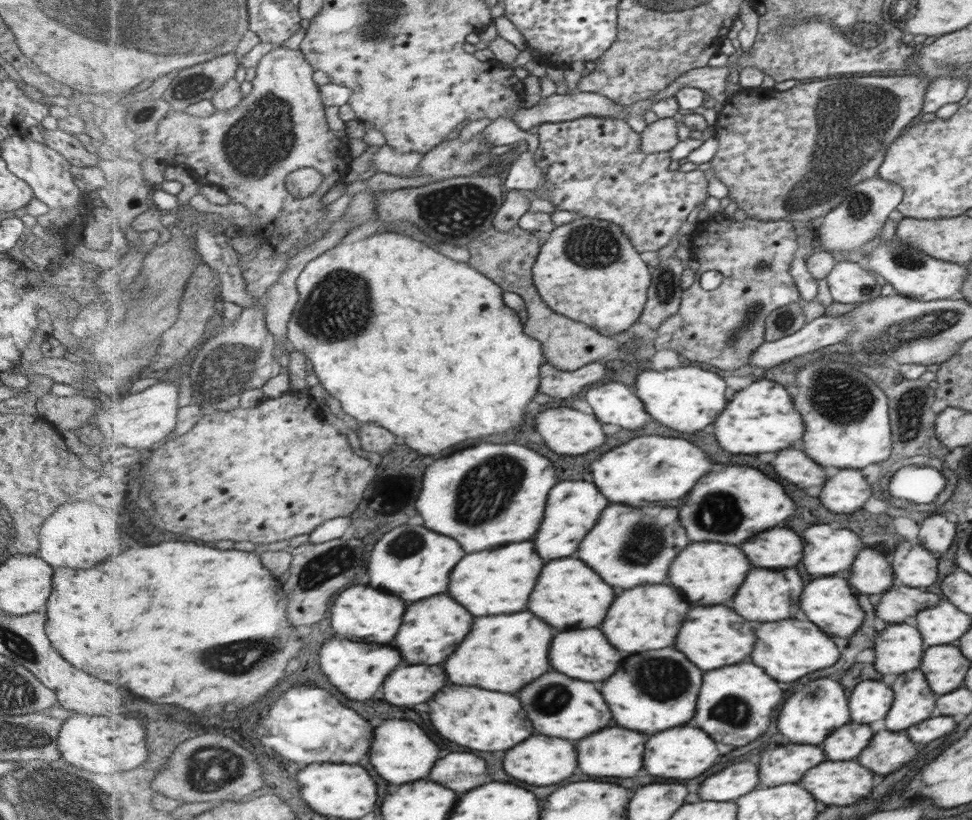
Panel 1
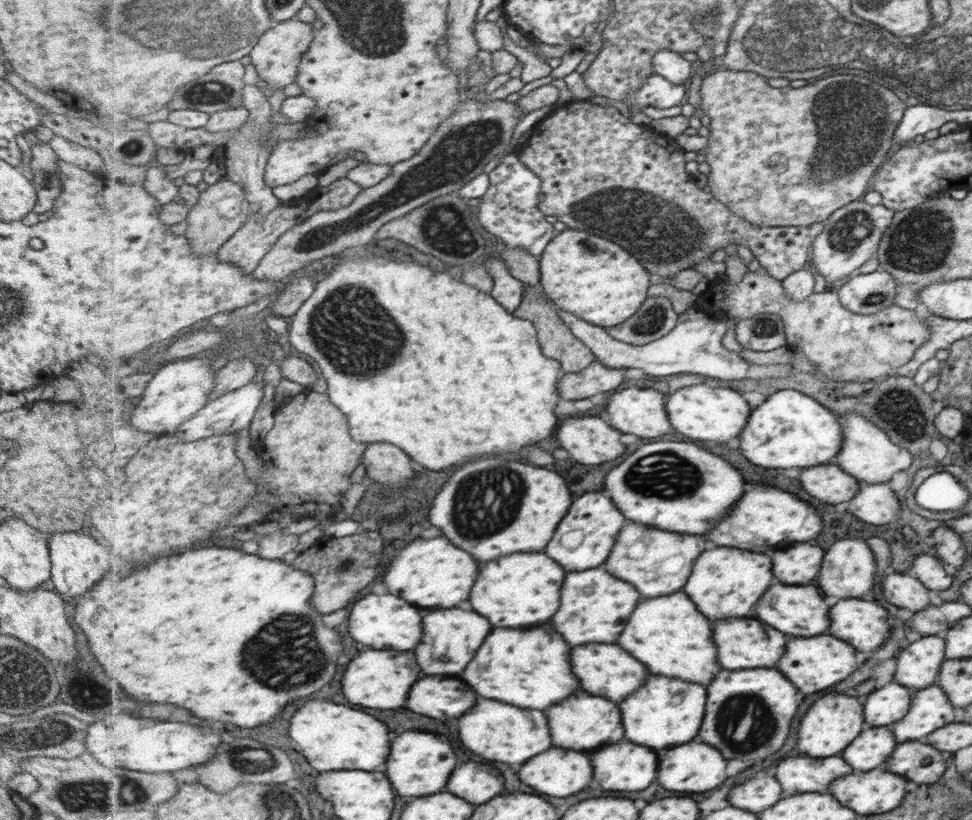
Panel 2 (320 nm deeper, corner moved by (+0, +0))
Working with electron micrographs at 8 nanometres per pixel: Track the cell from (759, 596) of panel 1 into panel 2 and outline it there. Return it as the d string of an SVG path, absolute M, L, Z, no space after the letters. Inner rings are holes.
M773 584L769 594L761 598L757 604L757 610L753 612L755 618L771 624L775 630L781 630L783 634L789 636L817 636L823 634L829 626L829 616L827 616L827 604L823 598L817 594L813 586L787 586L787 584Z

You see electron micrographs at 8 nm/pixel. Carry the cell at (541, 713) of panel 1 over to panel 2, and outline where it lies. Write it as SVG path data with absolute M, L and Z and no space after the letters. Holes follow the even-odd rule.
M579 690L577 694L573 694L573 698L567 698L567 702L549 708L547 716L549 716L549 724L551 724L553 744L561 746L561 748L573 748L579 752L595 750L595 748L603 748L607 744L617 744L625 738L621 708L607 698L591 696L585 690Z

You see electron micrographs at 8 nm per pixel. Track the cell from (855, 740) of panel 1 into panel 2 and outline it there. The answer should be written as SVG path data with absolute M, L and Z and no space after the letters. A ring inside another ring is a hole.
M871 728L861 732L857 736L857 742L853 742L853 746L849 746L849 750L841 754L841 758L845 758L845 762L849 762L849 766L853 766L855 770L867 772L881 766L885 758L893 752L893 746L895 742L891 730Z

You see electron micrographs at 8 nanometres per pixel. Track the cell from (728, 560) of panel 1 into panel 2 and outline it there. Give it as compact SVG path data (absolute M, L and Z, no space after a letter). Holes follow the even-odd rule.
M721 546L715 550L707 550L705 554L701 554L701 558L697 558L693 578L689 578L689 586L685 586L685 592L693 598L693 602L697 602L699 610L711 620L743 618L751 616L761 596L771 588L771 582L773 582L773 562L769 556Z

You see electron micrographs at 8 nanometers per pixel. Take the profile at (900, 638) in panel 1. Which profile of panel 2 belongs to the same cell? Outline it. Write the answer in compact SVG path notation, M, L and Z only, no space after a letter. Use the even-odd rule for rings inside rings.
M927 636L911 642L905 650L895 654L893 680L910 690L921 690L931 686L943 665L943 640L940 636Z

